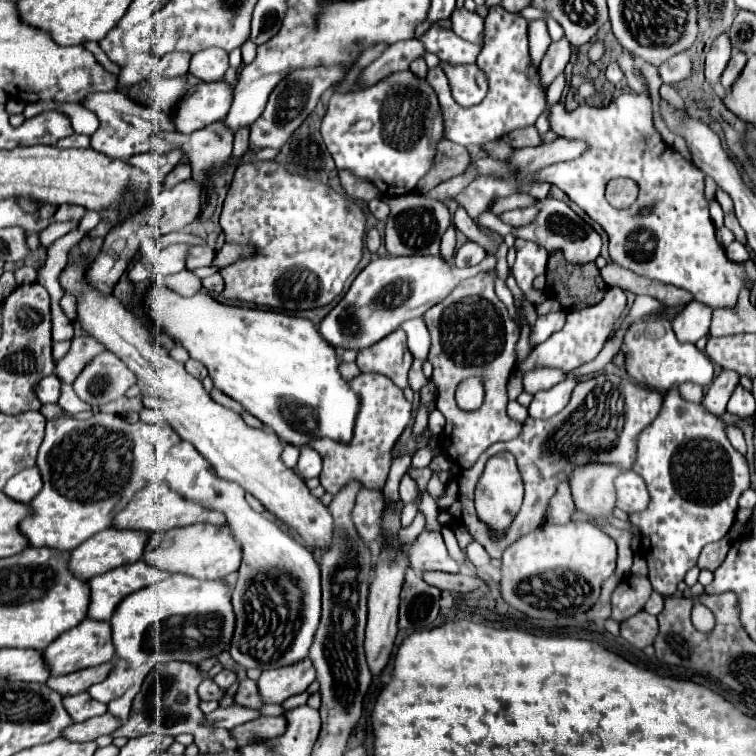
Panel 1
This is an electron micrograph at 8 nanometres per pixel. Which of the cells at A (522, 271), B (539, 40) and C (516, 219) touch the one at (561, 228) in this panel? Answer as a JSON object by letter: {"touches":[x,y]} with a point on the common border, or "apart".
{"A":{"touches":[533,242]},"B":"apart","C":{"touches":[532,220]}}

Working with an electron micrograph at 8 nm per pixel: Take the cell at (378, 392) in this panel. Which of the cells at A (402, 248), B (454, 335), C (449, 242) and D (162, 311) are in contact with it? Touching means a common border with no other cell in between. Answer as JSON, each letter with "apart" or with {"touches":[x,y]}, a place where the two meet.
{"A":"apart","B":"apart","C":"apart","D":{"touches":[353,427]}}

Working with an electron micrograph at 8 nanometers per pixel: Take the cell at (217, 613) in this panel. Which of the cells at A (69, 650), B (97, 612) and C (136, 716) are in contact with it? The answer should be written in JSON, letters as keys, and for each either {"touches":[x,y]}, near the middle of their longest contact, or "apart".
{"A":{"touches":[112,639]},"B":{"touches":[137,590]},"C":{"touches":[159,667]}}

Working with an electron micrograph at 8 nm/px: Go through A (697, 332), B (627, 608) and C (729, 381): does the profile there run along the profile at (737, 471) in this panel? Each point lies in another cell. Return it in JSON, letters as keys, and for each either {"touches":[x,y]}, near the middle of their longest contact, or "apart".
{"A":"apart","B":{"touches":[650,583]},"C":{"touches":[709,410]}}

